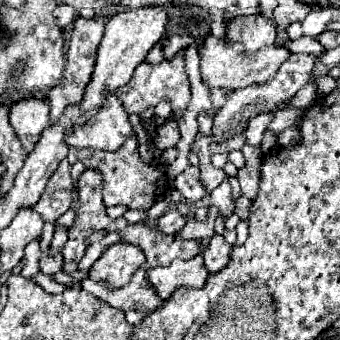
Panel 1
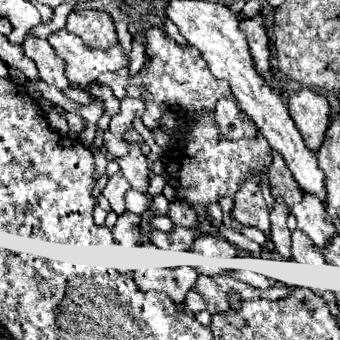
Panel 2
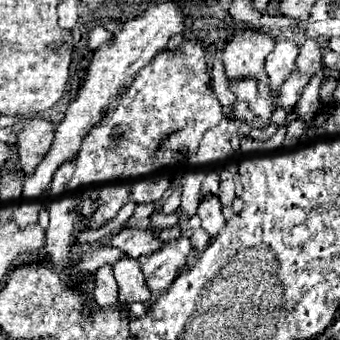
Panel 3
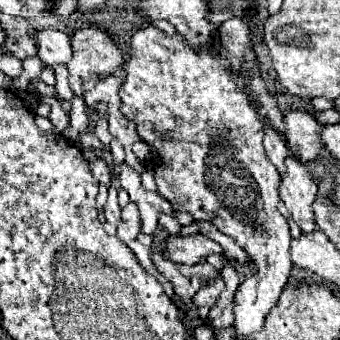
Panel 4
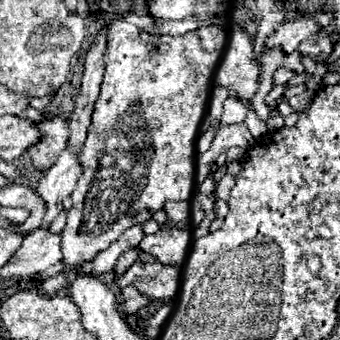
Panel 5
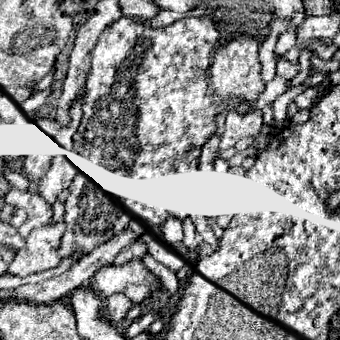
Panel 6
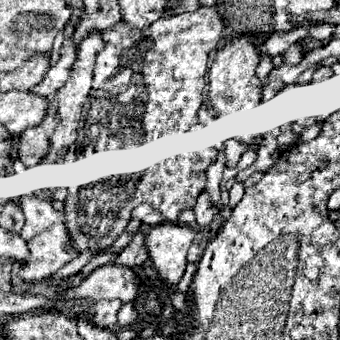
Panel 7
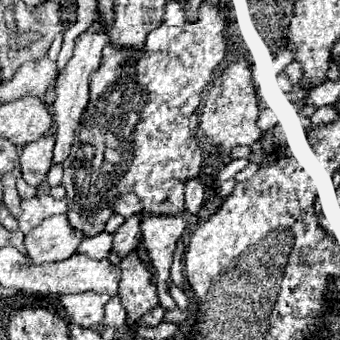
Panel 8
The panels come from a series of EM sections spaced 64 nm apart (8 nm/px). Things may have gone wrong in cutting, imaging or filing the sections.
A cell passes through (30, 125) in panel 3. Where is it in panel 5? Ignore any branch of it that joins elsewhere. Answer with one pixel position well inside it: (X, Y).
(54, 130)

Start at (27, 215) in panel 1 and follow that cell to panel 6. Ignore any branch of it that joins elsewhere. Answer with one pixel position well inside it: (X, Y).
(64, 170)

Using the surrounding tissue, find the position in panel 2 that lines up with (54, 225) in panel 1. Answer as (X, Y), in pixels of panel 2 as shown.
(285, 221)

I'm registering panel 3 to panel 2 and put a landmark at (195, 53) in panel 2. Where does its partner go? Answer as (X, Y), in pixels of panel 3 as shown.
(146, 73)

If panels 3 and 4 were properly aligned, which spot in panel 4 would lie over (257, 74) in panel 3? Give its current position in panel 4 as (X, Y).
(83, 62)

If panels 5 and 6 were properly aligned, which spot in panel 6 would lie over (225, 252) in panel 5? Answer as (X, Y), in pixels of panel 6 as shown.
(230, 272)

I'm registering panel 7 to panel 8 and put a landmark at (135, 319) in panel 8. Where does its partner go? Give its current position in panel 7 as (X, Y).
(144, 325)

